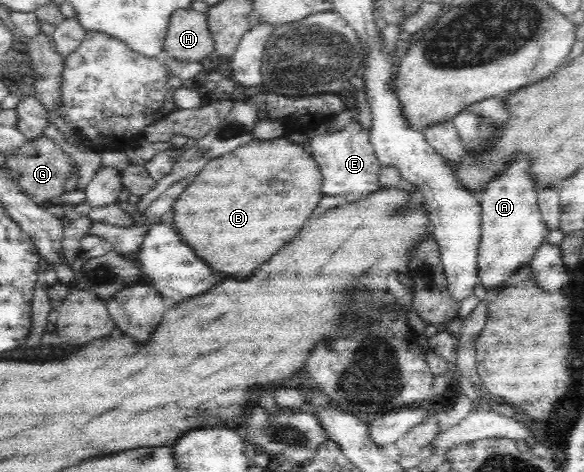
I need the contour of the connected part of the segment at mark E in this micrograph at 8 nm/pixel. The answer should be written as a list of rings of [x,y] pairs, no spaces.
[[[349,120],[341,131],[310,140],[308,150],[321,169],[325,195],[343,195],[347,201],[355,201],[379,189],[379,173],[384,166],[373,148],[370,129],[365,129],[361,122]]]

